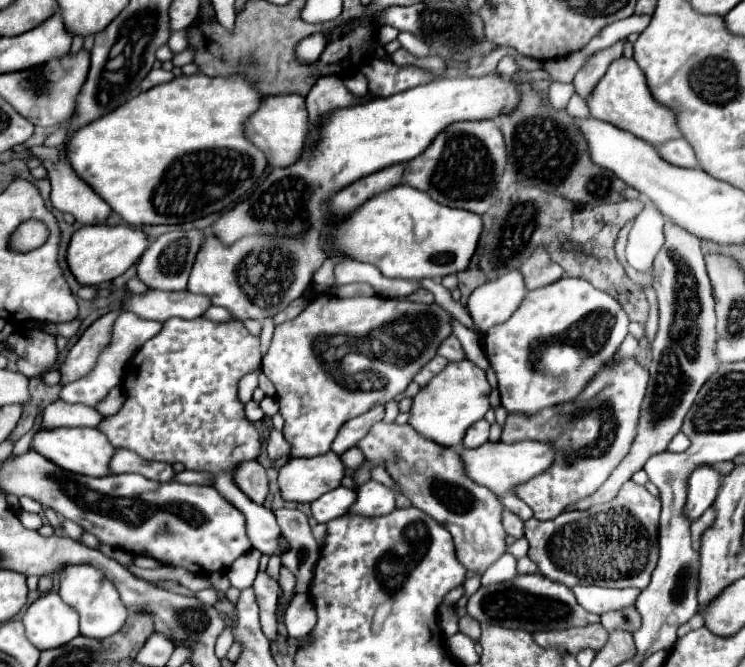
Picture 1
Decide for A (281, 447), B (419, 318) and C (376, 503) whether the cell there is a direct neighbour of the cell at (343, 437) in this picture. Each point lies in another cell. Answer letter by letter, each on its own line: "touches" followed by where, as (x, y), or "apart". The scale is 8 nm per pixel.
A: apart
B: touches (353, 418)
C: apart

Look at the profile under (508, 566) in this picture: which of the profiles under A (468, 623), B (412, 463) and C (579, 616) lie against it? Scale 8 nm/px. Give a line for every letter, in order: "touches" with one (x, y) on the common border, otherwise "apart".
A: apart
B: touches (491, 564)
C: touches (501, 581)

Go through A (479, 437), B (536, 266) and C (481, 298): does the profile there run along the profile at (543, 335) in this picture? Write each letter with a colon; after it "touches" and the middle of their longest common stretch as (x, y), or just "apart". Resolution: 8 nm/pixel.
A: apart
B: touches (546, 285)
C: touches (507, 318)

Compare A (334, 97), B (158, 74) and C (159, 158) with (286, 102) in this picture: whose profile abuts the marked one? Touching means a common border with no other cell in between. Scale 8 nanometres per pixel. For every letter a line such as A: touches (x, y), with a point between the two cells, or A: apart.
A: touches (307, 112)
B: apart
C: touches (249, 140)

